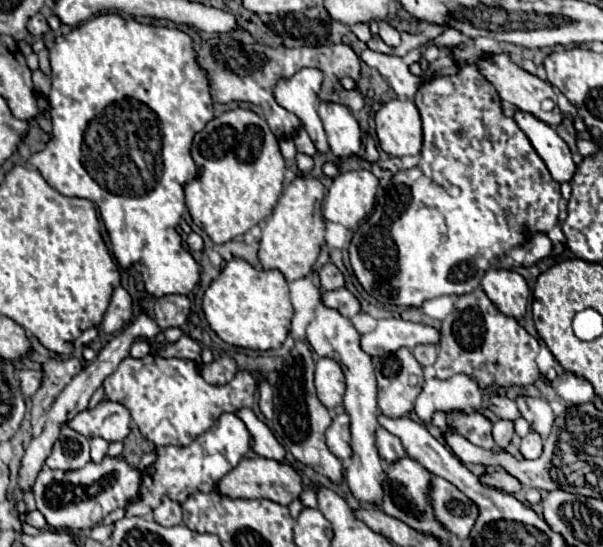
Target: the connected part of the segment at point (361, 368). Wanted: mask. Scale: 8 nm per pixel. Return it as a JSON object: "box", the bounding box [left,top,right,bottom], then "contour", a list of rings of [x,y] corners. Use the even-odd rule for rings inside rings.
{"box":[305,303,383,507],"contour":[[[323,303],[317,305],[315,309],[315,319],[307,325],[305,329],[307,343],[311,351],[319,357],[329,357],[337,361],[345,373],[347,379],[347,391],[345,391],[345,409],[351,417],[351,447],[353,447],[353,457],[351,465],[345,471],[345,481],[353,493],[353,497],[367,507],[379,507],[383,503],[383,459],[375,447],[375,431],[379,427],[377,423],[377,381],[373,373],[373,363],[371,357],[359,347],[359,331],[339,315],[339,311],[325,307]]]}

